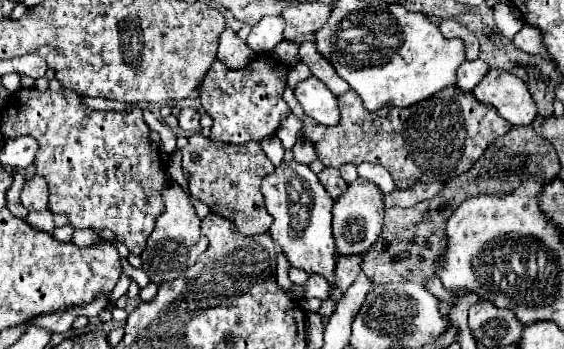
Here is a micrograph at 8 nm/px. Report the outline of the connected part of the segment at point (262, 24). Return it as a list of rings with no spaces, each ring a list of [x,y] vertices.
[[[268,16],[260,20],[256,26],[252,26],[246,44],[254,52],[270,52],[280,40],[282,40],[284,20],[280,16]]]

